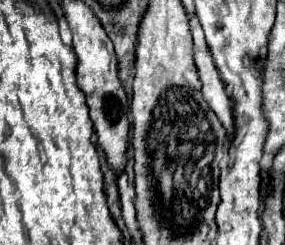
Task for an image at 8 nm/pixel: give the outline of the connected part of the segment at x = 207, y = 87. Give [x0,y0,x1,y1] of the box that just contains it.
[190,16,234,134]

